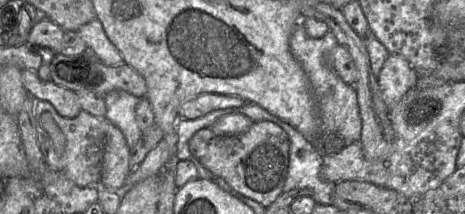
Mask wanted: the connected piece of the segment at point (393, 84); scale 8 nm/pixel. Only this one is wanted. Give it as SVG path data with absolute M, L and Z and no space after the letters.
M389 54L377 76L383 100L391 109L403 98L405 93L417 86L418 72L398 54Z

